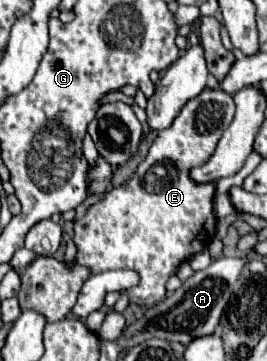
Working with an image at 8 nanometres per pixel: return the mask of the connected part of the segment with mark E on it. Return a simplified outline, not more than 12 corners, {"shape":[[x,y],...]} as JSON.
{"shape":[[206,87],[130,181],[74,221],[80,265],[134,269],[154,307],[210,243],[214,183],[188,179],[234,117]]}

